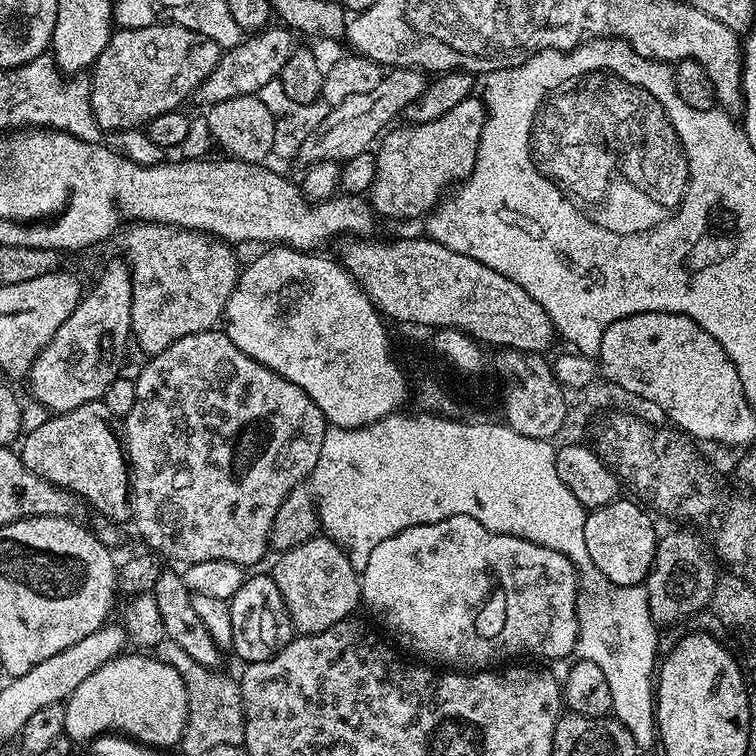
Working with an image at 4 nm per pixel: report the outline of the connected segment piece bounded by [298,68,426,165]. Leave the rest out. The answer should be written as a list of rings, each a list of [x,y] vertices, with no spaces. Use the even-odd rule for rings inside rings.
[[[394,68],[385,71],[382,82],[378,82],[374,90],[369,90],[366,94],[354,94],[351,98],[346,98],[346,102],[329,107],[326,118],[322,118],[322,122],[309,134],[306,142],[302,142],[299,159],[304,159],[305,165],[317,164],[323,160],[343,162],[369,151],[393,123],[391,120],[403,114],[406,106],[410,106],[410,102],[414,102],[414,98],[418,98],[425,87],[426,76],[419,68]]]

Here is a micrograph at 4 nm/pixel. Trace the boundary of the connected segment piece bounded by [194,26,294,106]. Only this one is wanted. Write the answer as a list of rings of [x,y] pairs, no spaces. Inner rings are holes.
[[[269,26],[241,40],[238,47],[229,48],[221,55],[218,66],[214,66],[214,70],[210,70],[206,79],[197,86],[194,100],[204,104],[203,106],[211,106],[218,102],[226,102],[226,98],[259,94],[266,82],[279,77],[282,66],[286,66],[287,60],[292,57],[292,38],[294,32],[291,28]]]

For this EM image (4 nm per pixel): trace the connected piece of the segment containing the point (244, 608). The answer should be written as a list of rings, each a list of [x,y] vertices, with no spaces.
[[[271,574],[249,575],[242,582],[242,586],[238,586],[238,594],[232,596],[228,605],[230,606],[230,619],[234,625],[231,651],[236,652],[237,658],[244,660],[245,665],[266,662],[274,658],[274,654],[286,647],[294,638],[292,619],[286,602],[282,598],[282,590],[278,590]]]

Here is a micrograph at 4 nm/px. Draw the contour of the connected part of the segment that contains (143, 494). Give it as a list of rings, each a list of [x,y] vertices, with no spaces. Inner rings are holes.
[[[224,330],[199,332],[186,338],[178,338],[166,350],[162,350],[147,361],[149,364],[135,377],[136,401],[134,410],[123,417],[122,439],[125,443],[125,453],[130,467],[130,492],[133,501],[133,525],[147,543],[146,546],[165,559],[176,560],[184,564],[188,552],[200,552],[200,544],[204,544],[204,557],[208,560],[234,562],[241,566],[256,564],[269,551],[268,535],[274,526],[274,518],[290,490],[301,487],[311,477],[314,466],[318,462],[318,454],[322,454],[322,442],[326,431],[326,421],[322,410],[294,382],[279,376],[265,364],[259,364],[254,358],[242,354],[238,346],[227,336]],[[172,496],[188,496],[188,504],[180,508],[180,512],[172,512]]]

